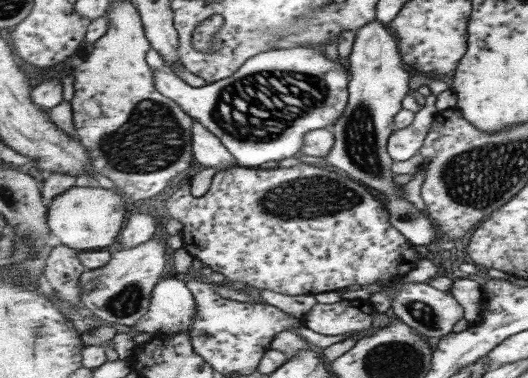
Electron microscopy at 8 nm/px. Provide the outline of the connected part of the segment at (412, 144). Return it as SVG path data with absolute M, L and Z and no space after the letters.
M430 94L426 98L426 105L416 113L416 121L407 129L395 130L390 137L388 149L395 161L413 159L424 147L429 127L433 125L436 116L440 113L435 107L437 97Z

